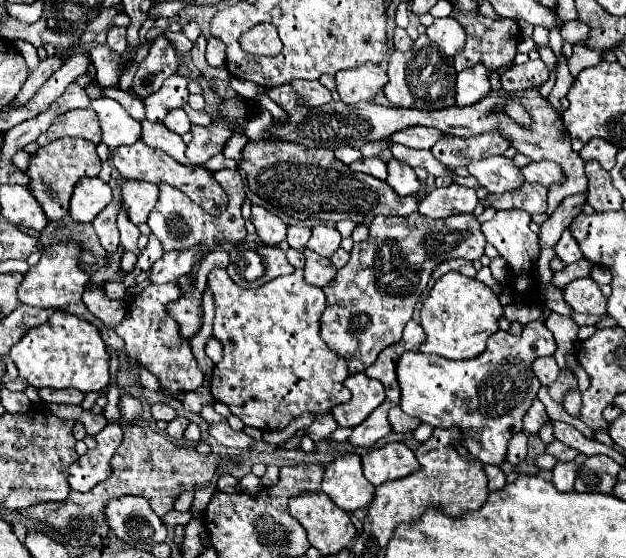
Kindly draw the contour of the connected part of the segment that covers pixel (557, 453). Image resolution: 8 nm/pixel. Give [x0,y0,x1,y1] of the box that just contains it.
[546,440,580,462]

